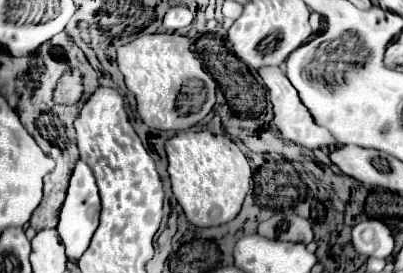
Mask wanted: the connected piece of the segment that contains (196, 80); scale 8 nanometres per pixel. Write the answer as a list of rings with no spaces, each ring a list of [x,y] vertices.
[[[164,32],[164,34],[148,34],[148,36],[136,36],[130,44],[118,48],[118,66],[124,74],[126,88],[136,96],[138,112],[146,126],[156,130],[188,130],[194,124],[198,124],[216,104],[216,80],[212,74],[204,68],[202,60],[192,52],[190,38],[180,36],[176,32]]]

